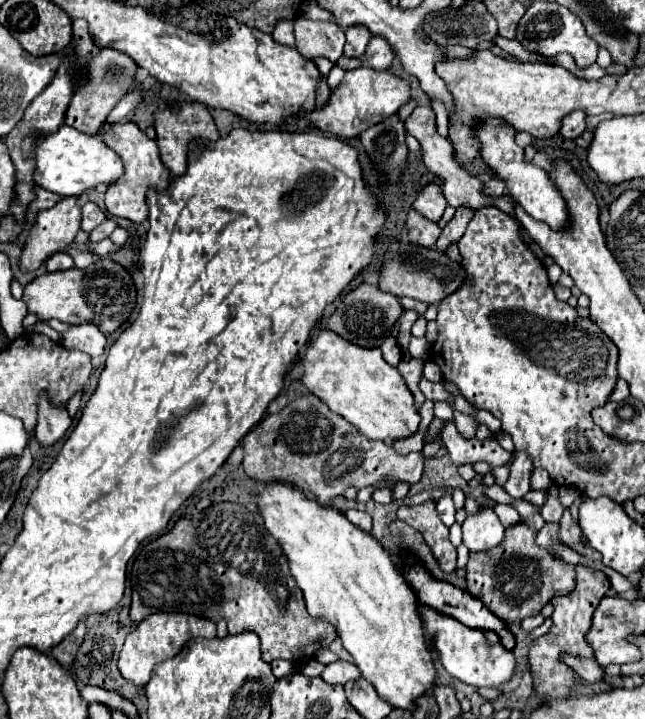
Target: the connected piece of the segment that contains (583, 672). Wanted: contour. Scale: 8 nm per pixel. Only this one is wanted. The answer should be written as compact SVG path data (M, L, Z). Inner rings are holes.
M574 657L570 659L570 667L588 683L598 683L604 679L604 669L598 665L598 661L588 659L588 661L576 661Z

